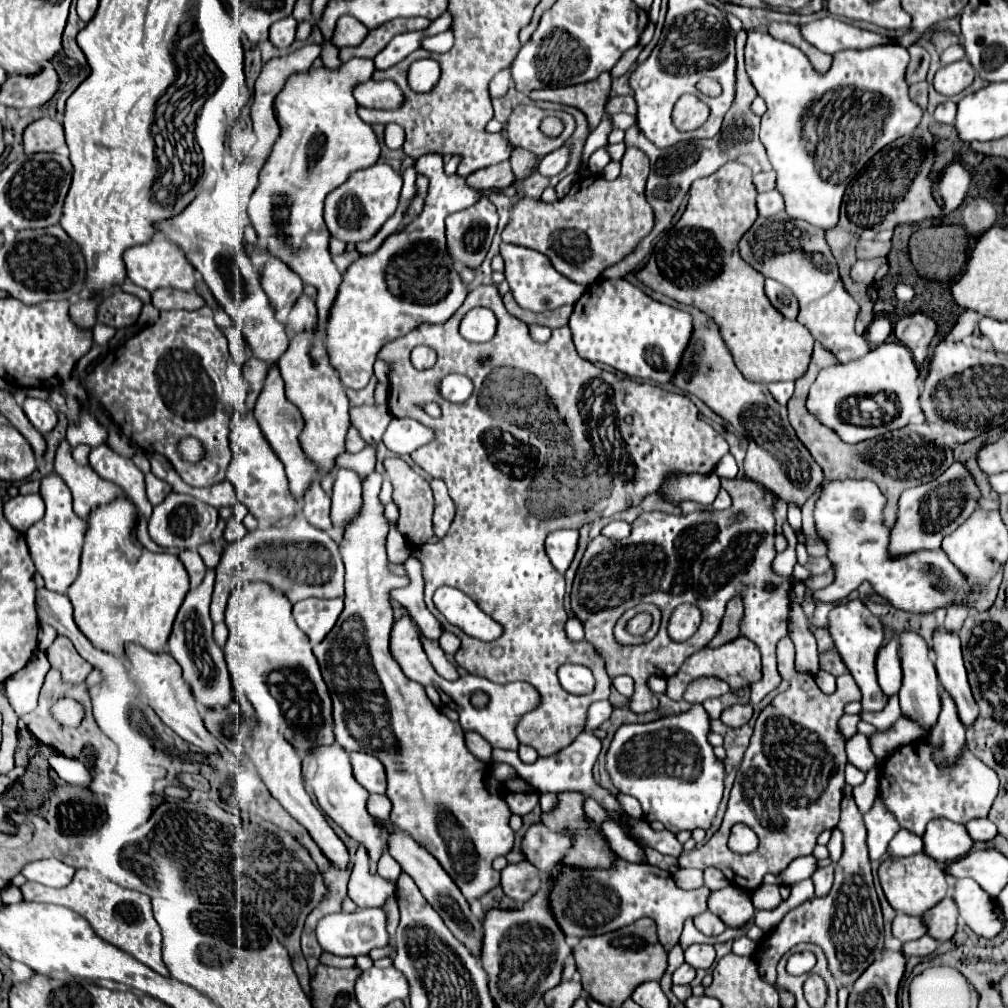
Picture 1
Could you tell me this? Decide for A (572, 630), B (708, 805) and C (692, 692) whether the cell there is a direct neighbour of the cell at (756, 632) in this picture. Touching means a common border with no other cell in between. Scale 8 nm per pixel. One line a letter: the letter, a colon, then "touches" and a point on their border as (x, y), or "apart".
A: touches (582, 625)
B: touches (706, 711)
C: touches (716, 697)

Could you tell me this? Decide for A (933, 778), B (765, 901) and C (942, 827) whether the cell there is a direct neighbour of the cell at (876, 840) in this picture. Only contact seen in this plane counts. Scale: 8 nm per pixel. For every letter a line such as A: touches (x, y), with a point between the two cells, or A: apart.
A: touches (890, 810)
B: apart
C: apart

